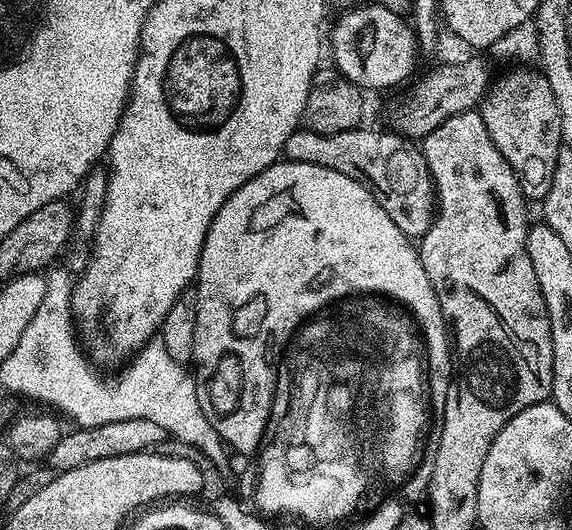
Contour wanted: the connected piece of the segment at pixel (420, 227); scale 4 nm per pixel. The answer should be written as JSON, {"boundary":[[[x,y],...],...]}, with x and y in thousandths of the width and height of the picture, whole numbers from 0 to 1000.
{"boundary":[[[524,240],[512,247],[512,255],[505,255],[493,294],[519,308],[575,315],[582,323],[596,323],[596,330],[638,336],[666,391],[673,391],[680,413],[687,413],[687,421],[701,428],[708,445],[731,451],[750,436],[764,392],[760,351],[753,347],[753,325],[747,319],[740,283],[727,275],[724,281],[719,275],[724,272],[708,270],[706,260],[692,249],[661,251],[656,243],[642,242],[561,255],[545,243]]]}

